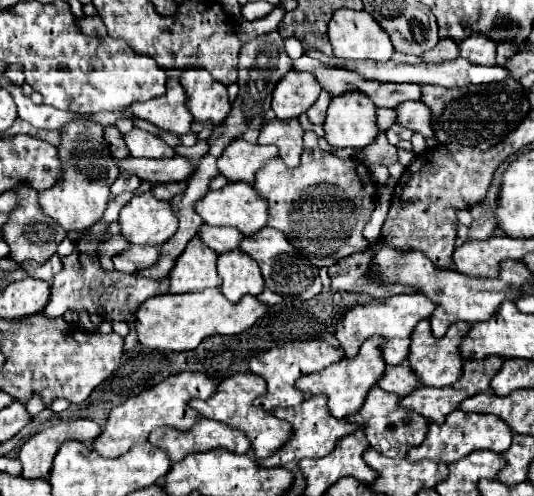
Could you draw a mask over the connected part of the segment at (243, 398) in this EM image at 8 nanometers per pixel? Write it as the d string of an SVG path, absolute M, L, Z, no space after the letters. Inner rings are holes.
M233 374L229 378L225 378L223 382L219 382L215 394L209 398L209 400L191 400L189 406L193 410L197 410L199 416L203 418L209 418L209 420L217 420L217 422L223 422L227 424L229 428L235 428L235 430L241 430L249 442L251 442L251 448L255 452L257 458L265 458L269 454L273 454L277 448L281 448L281 444L285 444L289 440L289 424L285 420L279 420L275 418L271 412L265 412L263 408L255 408L253 406L253 400L265 392L265 380L257 374Z

